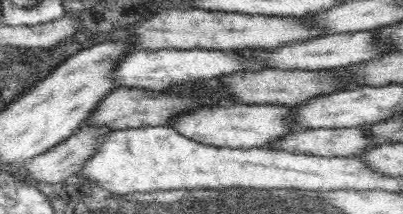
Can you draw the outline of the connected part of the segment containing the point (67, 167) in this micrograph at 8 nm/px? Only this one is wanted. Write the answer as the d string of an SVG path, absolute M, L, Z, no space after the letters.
M86 124L74 135L59 145L51 147L46 153L32 157L24 162L31 182L38 180L54 185L79 174L84 163L99 150L99 140L112 134L108 127L90 127Z

